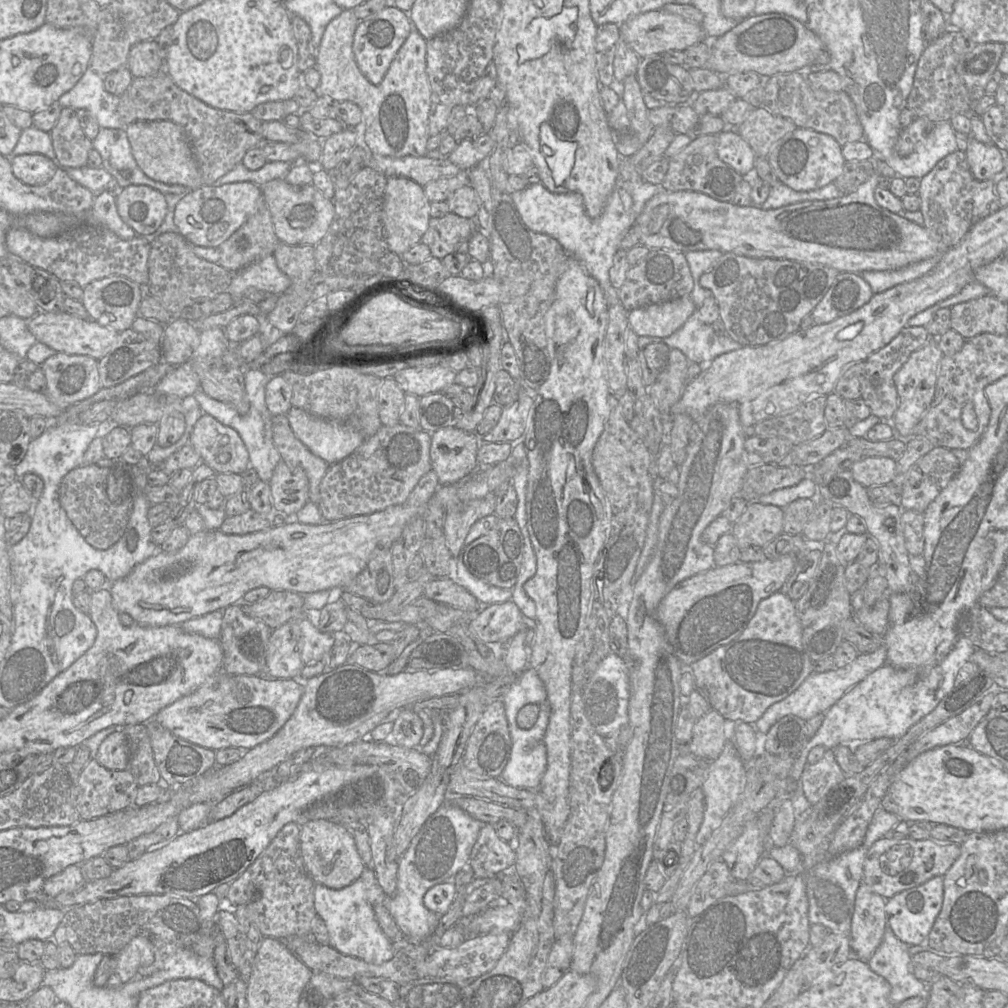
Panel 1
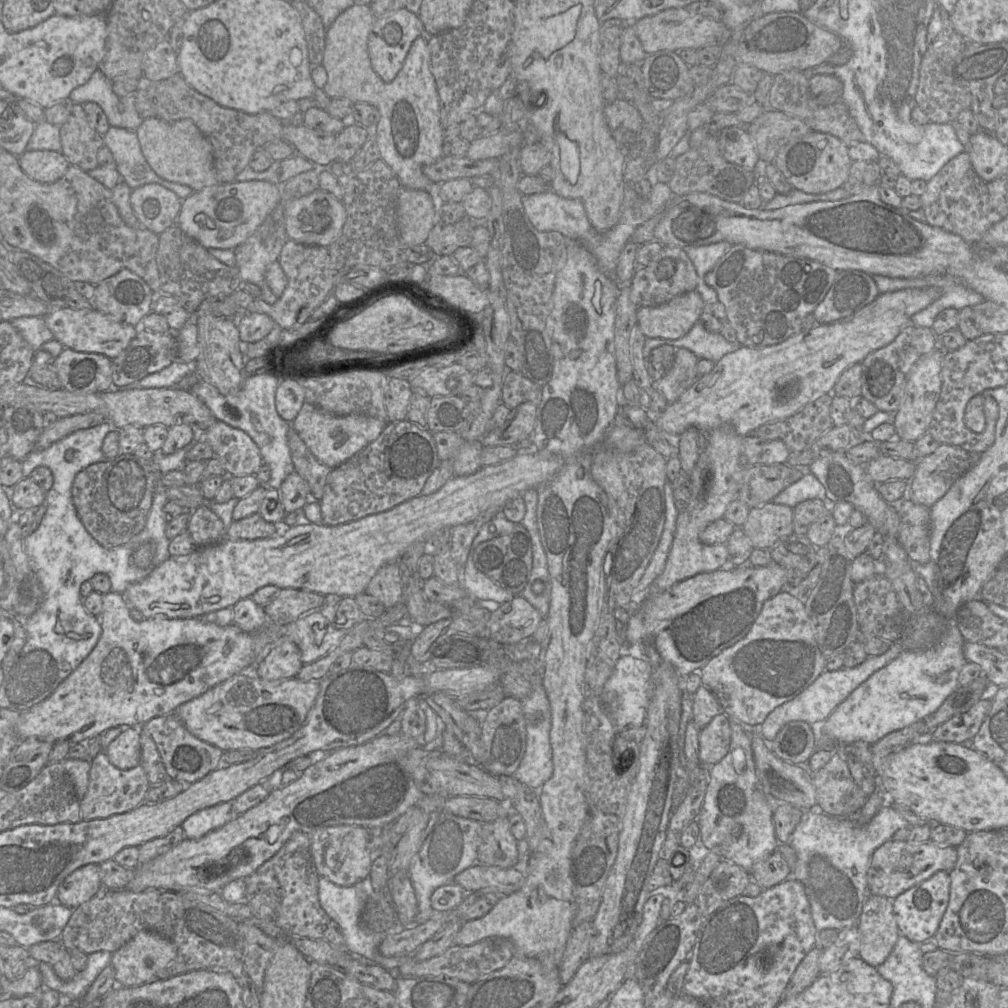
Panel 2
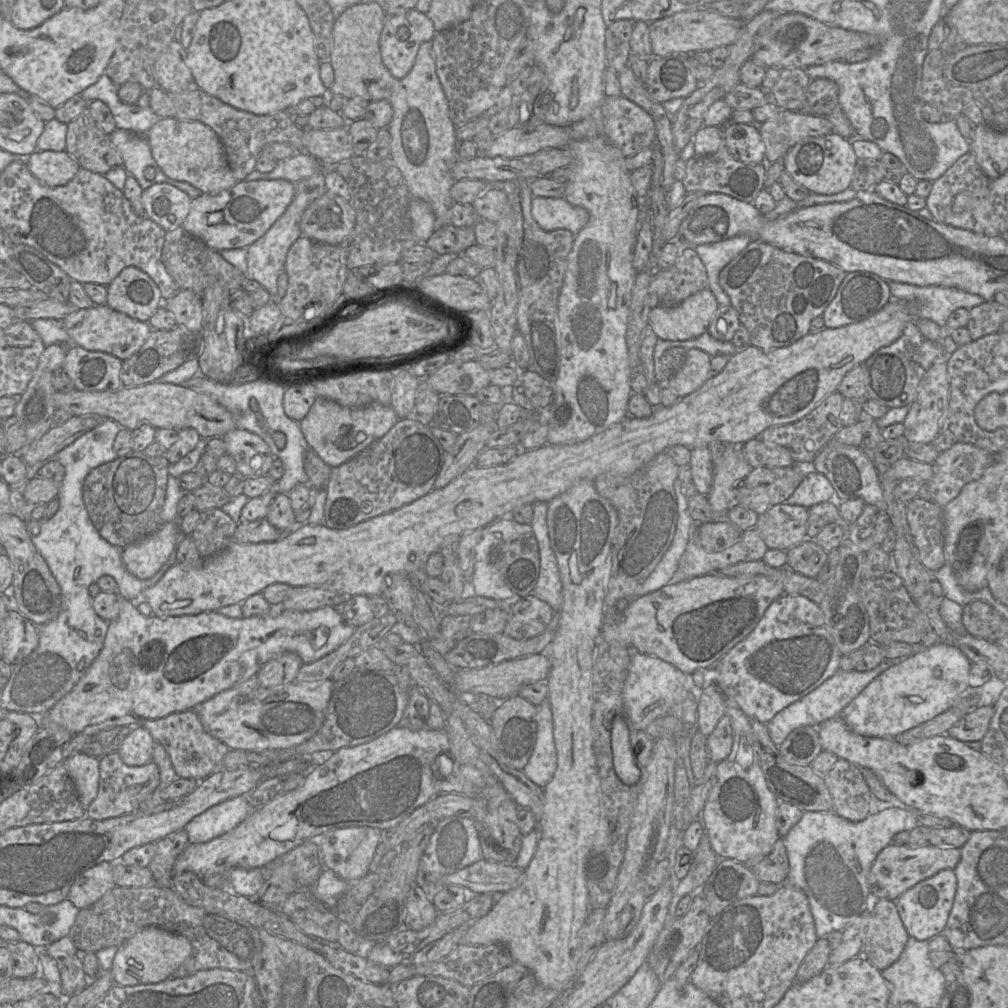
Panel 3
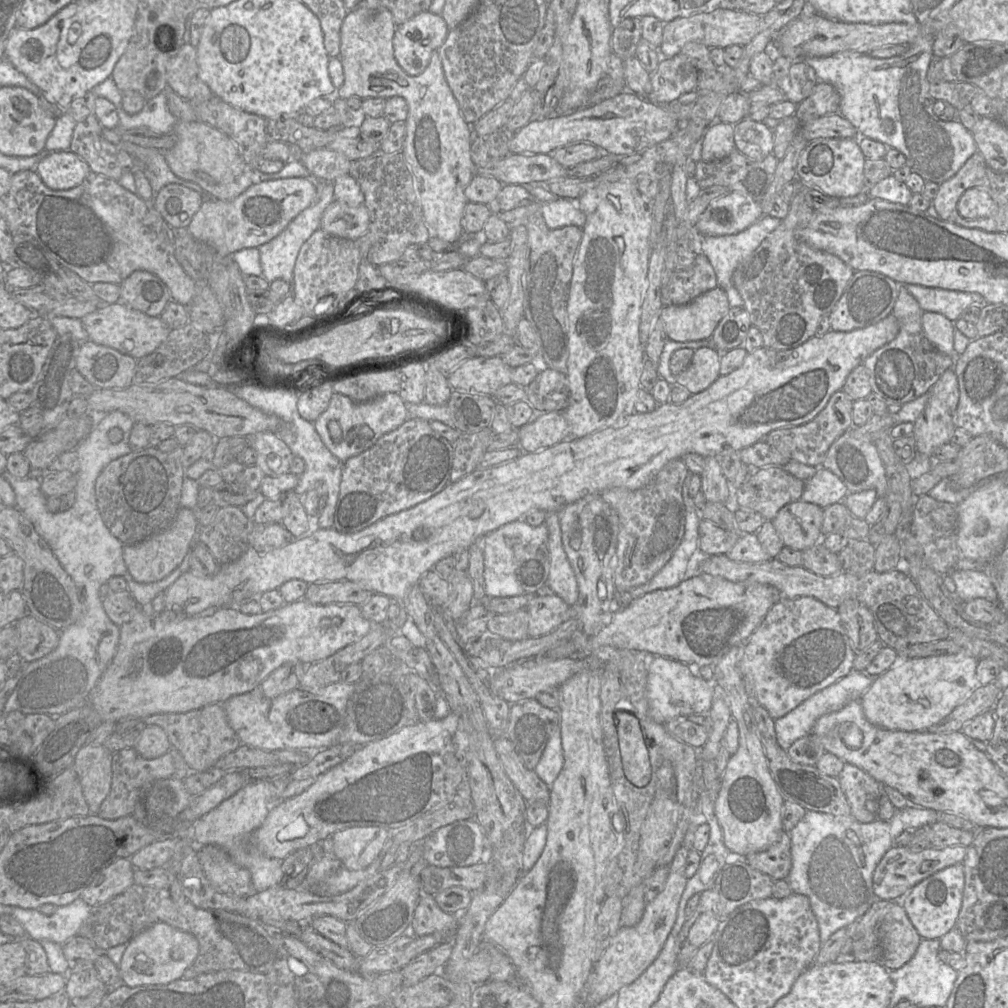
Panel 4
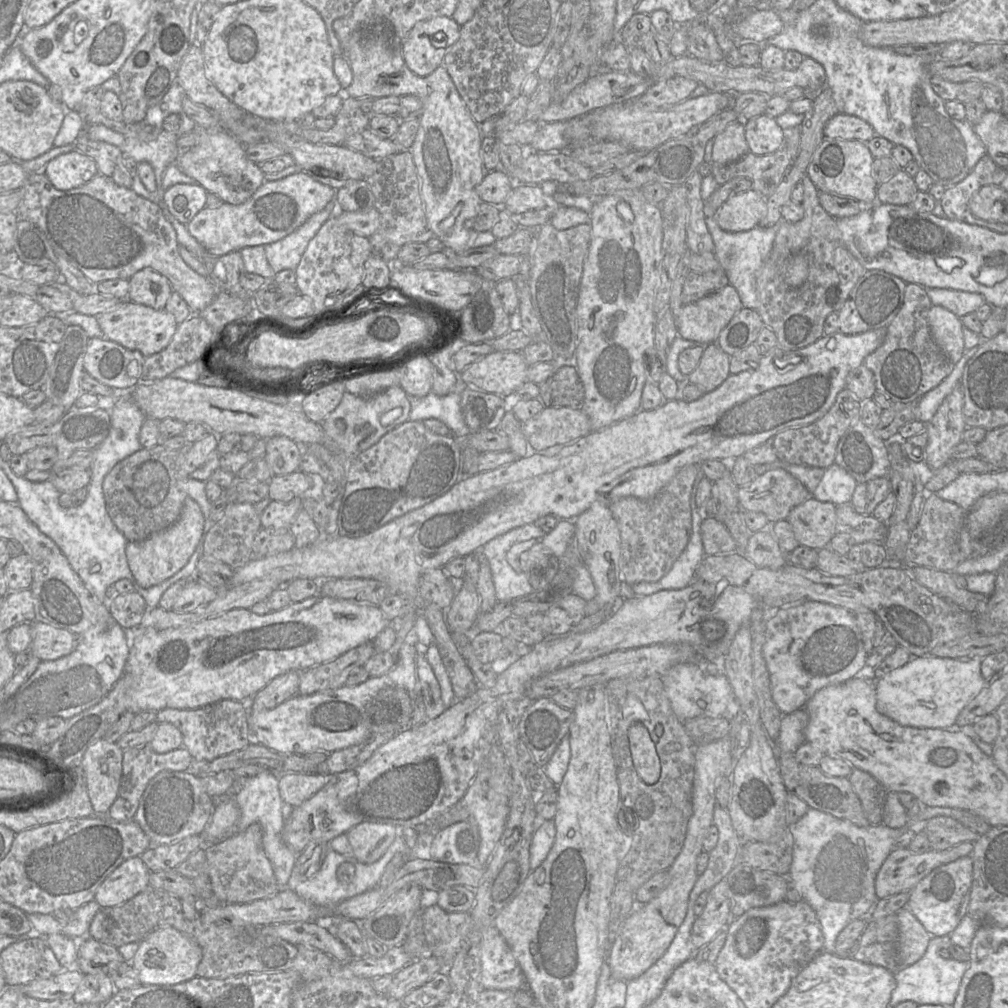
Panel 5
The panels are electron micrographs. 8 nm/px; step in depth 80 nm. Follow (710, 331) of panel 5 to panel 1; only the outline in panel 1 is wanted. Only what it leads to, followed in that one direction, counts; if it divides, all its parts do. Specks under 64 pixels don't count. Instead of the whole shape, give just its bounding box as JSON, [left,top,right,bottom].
[628,295,697,337]

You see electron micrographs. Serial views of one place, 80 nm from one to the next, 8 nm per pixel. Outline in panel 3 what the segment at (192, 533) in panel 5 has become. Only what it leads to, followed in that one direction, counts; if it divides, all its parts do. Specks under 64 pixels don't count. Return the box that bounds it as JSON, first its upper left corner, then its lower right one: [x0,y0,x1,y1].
[122,517,184,580]

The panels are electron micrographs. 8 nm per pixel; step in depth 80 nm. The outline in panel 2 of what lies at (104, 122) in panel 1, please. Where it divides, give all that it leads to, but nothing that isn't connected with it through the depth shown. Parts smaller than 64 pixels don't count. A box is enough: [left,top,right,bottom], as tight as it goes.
[68,70,144,130]

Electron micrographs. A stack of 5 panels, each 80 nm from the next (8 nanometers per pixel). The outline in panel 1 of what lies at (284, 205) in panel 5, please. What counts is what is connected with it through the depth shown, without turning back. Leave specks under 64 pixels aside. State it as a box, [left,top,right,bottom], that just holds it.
[174,182,262,247]

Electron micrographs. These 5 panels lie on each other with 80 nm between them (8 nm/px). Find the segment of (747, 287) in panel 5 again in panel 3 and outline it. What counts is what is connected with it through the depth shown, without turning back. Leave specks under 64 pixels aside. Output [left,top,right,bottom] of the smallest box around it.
[694,235,753,305]

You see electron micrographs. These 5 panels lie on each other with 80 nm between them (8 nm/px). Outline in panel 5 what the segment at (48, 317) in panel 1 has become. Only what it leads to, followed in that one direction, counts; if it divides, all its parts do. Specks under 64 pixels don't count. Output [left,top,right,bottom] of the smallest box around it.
[95,300,178,357]

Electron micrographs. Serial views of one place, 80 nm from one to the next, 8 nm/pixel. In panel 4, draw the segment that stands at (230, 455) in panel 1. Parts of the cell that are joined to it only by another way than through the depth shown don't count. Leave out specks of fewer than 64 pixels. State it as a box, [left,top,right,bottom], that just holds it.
[244,432,294,476]

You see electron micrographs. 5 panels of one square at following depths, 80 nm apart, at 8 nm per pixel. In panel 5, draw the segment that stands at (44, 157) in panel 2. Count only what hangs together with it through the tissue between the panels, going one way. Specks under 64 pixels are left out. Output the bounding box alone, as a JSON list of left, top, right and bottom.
[43,150,99,191]

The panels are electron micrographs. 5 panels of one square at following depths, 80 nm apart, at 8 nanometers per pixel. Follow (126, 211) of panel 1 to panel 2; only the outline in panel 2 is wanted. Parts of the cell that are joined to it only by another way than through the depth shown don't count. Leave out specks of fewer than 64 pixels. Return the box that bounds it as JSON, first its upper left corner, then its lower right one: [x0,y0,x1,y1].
[130,184,182,235]

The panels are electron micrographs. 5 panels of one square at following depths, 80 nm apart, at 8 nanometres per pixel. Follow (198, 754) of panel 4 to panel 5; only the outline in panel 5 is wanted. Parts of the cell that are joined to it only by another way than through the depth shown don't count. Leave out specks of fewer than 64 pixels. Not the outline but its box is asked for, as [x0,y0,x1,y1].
[156,699,253,761]

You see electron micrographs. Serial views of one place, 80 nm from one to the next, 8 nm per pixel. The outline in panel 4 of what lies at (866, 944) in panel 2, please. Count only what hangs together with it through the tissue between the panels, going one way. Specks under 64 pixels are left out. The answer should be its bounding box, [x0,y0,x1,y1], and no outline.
[878,901,922,970]

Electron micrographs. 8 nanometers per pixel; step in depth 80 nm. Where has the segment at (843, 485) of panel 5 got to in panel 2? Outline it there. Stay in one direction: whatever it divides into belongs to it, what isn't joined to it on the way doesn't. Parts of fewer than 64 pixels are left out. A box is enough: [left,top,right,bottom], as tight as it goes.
[772,474,837,511]

